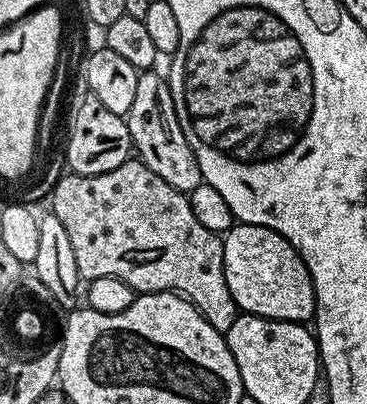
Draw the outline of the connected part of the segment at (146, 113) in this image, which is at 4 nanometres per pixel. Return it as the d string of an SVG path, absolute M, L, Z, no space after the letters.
M154 69L143 70L136 81L136 98L132 100L132 109L128 109L124 117L130 141L137 158L148 165L156 177L168 181L172 189L189 193L202 183L200 165L184 137L184 129L180 129L169 82L163 76L161 79L156 72Z

